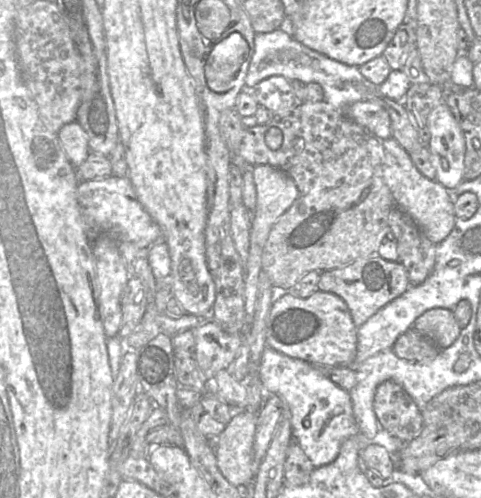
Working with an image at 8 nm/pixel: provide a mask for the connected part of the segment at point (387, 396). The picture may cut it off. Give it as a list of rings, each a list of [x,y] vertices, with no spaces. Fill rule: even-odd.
[[[386,380],[377,386],[373,408],[380,427],[403,443],[412,441],[423,428],[421,411],[394,381]]]

